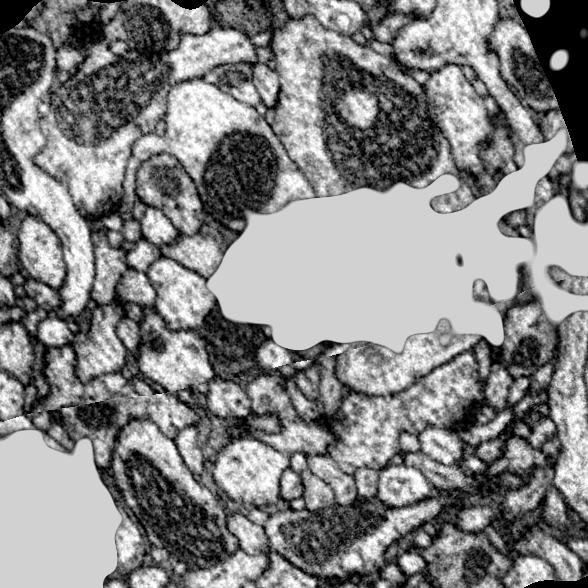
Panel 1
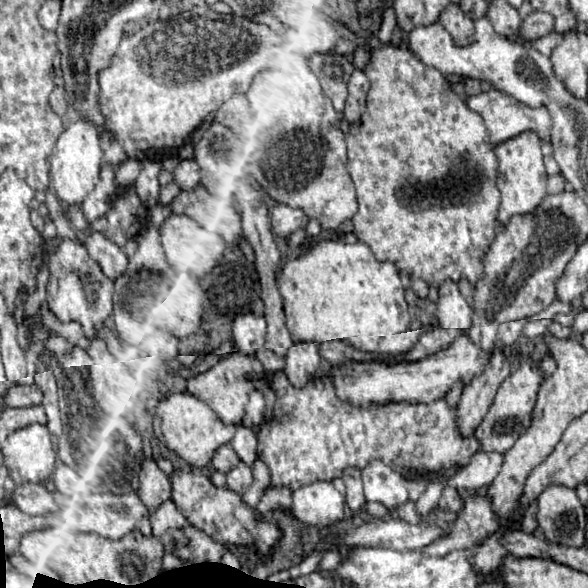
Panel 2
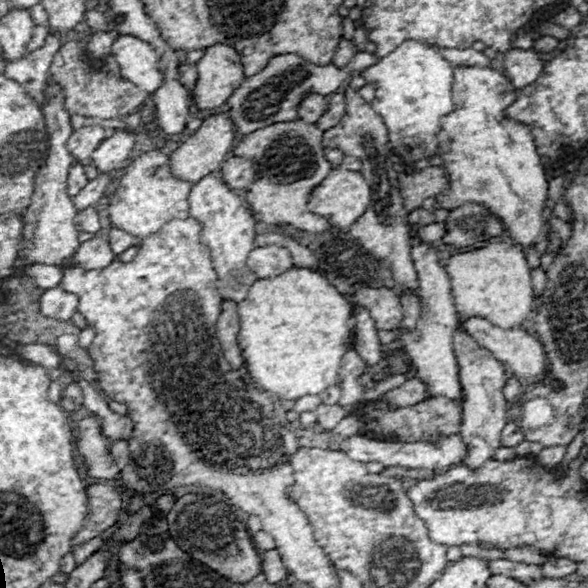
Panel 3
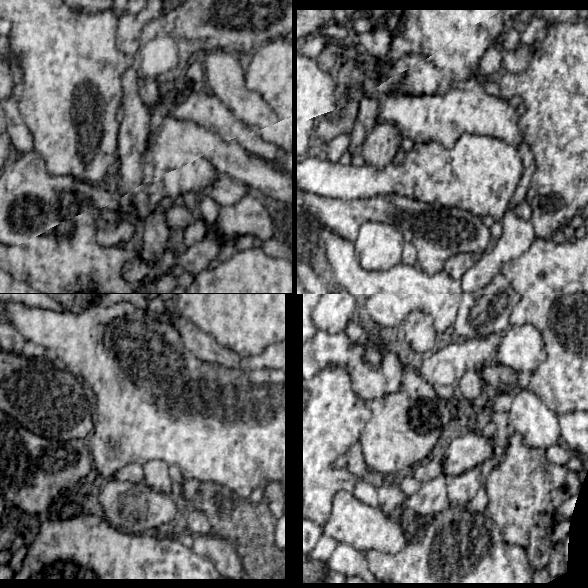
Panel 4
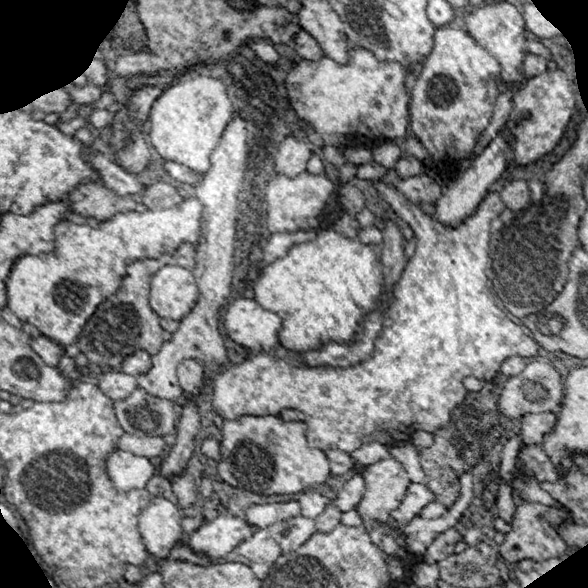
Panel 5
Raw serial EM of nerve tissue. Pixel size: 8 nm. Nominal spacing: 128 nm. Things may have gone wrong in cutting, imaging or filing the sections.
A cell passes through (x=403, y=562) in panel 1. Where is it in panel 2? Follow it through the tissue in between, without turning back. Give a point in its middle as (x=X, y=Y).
(x=314, y=584)

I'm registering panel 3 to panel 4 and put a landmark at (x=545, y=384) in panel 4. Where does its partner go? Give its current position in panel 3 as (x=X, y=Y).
(x=181, y=49)

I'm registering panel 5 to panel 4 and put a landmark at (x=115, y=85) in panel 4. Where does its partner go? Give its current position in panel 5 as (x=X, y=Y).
(x=337, y=18)

